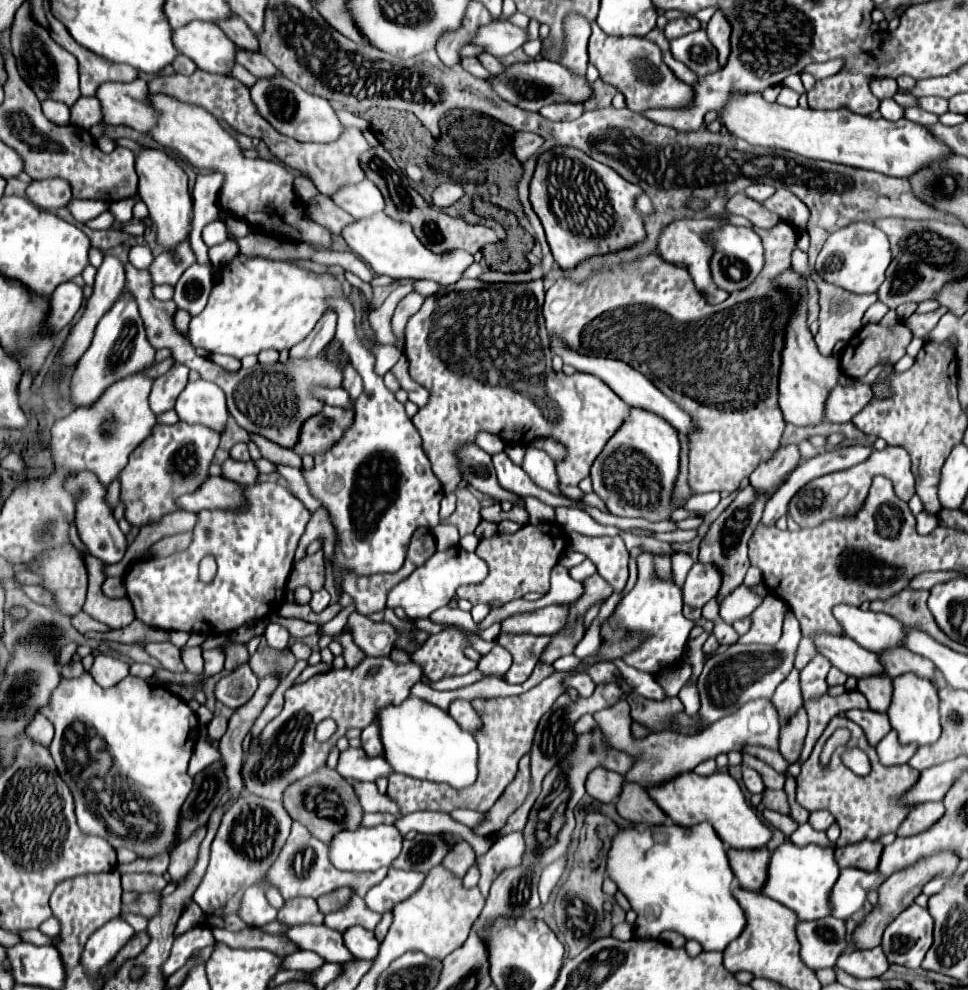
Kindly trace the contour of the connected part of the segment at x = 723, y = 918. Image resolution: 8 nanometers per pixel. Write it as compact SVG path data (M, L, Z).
M662 823L652 827L626 827L612 837L608 849L606 875L618 885L618 891L630 901L630 907L636 911L636 937L658 939L662 931L678 931L686 939L696 939L706 951L724 951L730 941L734 941L746 921L738 901L732 897L732 887L736 885L734 873L728 865L726 849L708 823L698 823L692 827L680 827L674 823Z

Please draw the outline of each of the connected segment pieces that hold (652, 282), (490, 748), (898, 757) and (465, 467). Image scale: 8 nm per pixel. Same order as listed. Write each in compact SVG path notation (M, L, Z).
M780 223L770 231L754 229L764 245L764 269L756 281L736 291L728 301L710 305L698 293L686 269L666 263L658 255L642 255L632 263L594 271L582 283L560 277L544 301L546 329L558 335L568 347L584 355L602 355L620 359L646 375L666 397L684 409L694 421L694 433L688 435L688 487L694 495L718 491L732 493L760 461L768 461L780 447L784 417L778 407L778 371L784 347L784 325L790 317L790 299L770 285L772 277L790 267L790 253L796 247L796 231Z
M556 671L550 677L546 677L540 685L536 685L534 689L530 689L528 693L522 693L518 697L474 699L472 701L472 707L482 721L480 731L474 733L474 739L478 743L478 777L472 787L454 789L446 783L430 783L430 781L420 781L420 779L406 777L400 773L392 773L388 777L388 797L400 805L402 815L408 815L414 811L450 813L454 809L472 809L472 811L480 811L480 813L488 811L496 803L496 799L502 795L502 791L508 787L512 777L516 775L520 759L530 751L534 731L538 727L540 717L566 691L564 681L572 675L578 675L578 671L562 671L562 673Z
M890 731L878 745L876 745L876 751L878 751L878 757L880 757L880 763L882 765L904 765L912 759L912 755L916 753L916 745L900 745L898 737L894 731Z
M466 445L460 449L460 469L462 469L462 479L468 481L474 489L500 499L500 501L510 501L514 505L524 507L524 499L512 491L506 491L500 487L496 479L496 471L492 465L492 457L482 451L478 445Z

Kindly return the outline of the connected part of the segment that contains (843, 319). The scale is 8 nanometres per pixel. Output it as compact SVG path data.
M828 283L818 285L820 305L820 331L814 337L822 355L832 355L836 341L848 341L862 329L864 311L876 303L876 295L856 297L844 289L836 289Z

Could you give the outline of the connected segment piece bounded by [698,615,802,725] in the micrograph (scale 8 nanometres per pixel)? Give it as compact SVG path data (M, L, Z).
M788 615L784 619L784 633L782 641L776 643L776 647L766 645L730 645L724 653L716 653L704 663L704 671L698 677L698 691L702 699L702 707L698 715L710 725L726 715L732 715L742 705L754 699L770 699L776 691L776 687L788 677L788 673L794 667L794 657L800 641L800 625L794 615Z

